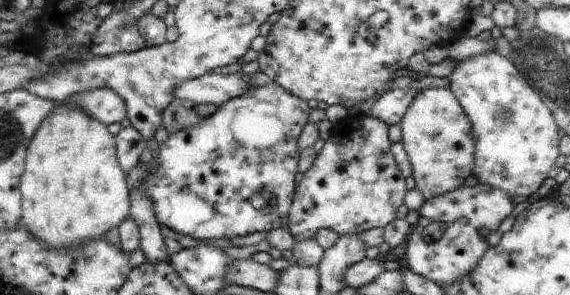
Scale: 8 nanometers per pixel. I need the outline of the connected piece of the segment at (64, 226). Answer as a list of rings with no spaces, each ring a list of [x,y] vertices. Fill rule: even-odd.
[[[63,100],[57,103],[29,144],[26,170],[20,185],[24,209],[22,221],[33,235],[48,243],[48,248],[72,248],[85,240],[103,238],[105,231],[119,227],[131,218],[128,176],[118,159],[116,136],[77,104]]]

